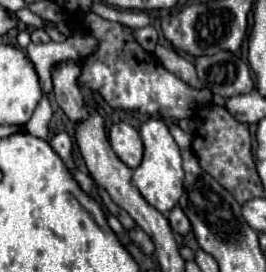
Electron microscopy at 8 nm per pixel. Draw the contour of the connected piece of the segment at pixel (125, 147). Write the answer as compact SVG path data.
M117 122L109 130L109 144L113 152L119 156L123 164L129 168L137 168L143 158L143 144L139 132L127 122Z

